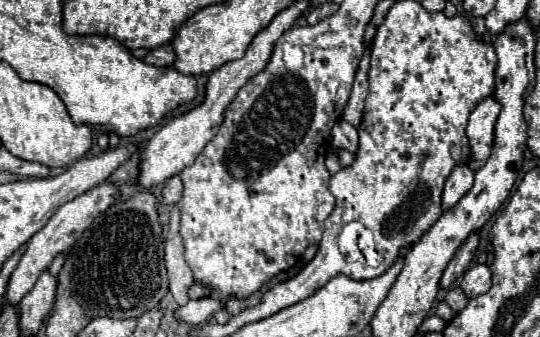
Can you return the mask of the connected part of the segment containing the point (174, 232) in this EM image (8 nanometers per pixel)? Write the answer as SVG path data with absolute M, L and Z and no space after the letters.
M175 206L171 210L171 224L169 224L169 234L165 240L165 262L167 262L167 272L169 272L169 290L179 306L185 306L189 302L187 298L187 288L193 282L193 272L185 262L185 248L183 240L179 236L179 208Z

